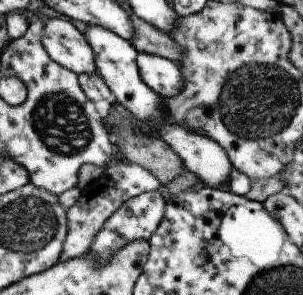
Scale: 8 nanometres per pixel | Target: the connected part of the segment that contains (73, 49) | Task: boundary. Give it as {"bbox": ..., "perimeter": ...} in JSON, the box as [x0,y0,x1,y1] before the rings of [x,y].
{"bbox":[41,19,98,75],"perimeter":[[[44,19],[41,44],[58,65],[64,66],[78,75],[98,73],[95,66],[95,55],[90,44],[84,34],[69,20]]]}

